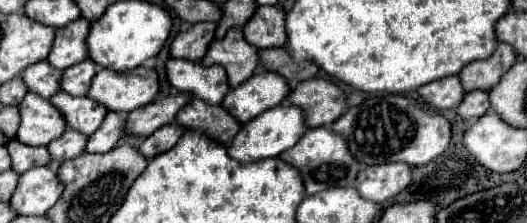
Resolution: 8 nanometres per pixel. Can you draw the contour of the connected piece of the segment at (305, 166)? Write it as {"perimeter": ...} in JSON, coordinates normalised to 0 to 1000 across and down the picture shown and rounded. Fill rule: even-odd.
{"perimeter":[[[590,574],[583,583],[571,628],[529,691],[529,709],[552,744],[560,744],[571,789],[575,789],[575,834],[579,834],[579,870],[602,870],[624,843],[651,843],[651,834],[666,834],[674,789],[677,789],[677,717],[670,717],[670,700],[662,700],[662,673],[655,664],[655,628],[647,628],[647,610],[632,610],[632,592],[624,592],[624,574]]]}

